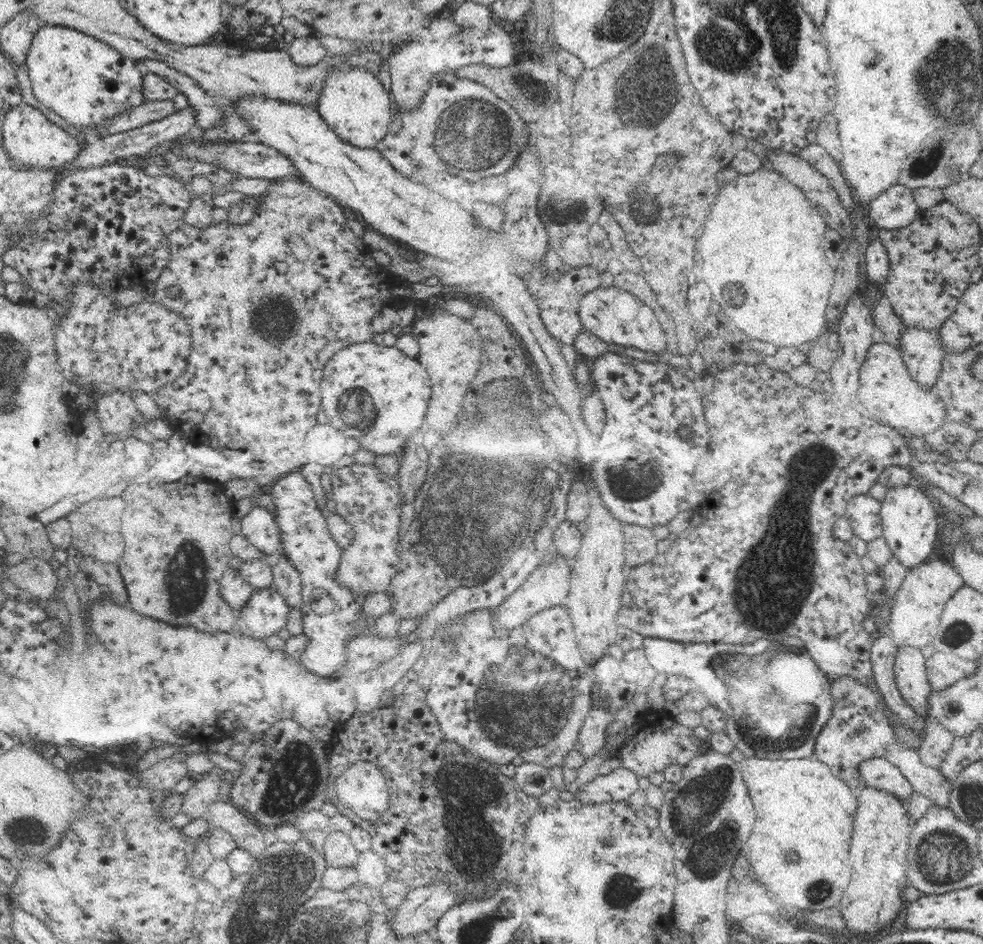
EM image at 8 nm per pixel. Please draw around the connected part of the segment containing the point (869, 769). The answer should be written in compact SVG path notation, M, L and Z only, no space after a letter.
M870 758L860 762L858 769L862 770L862 776L864 776L862 780L867 786L888 792L902 802L916 807L921 805L910 781L904 775L900 778L900 769L888 759Z

